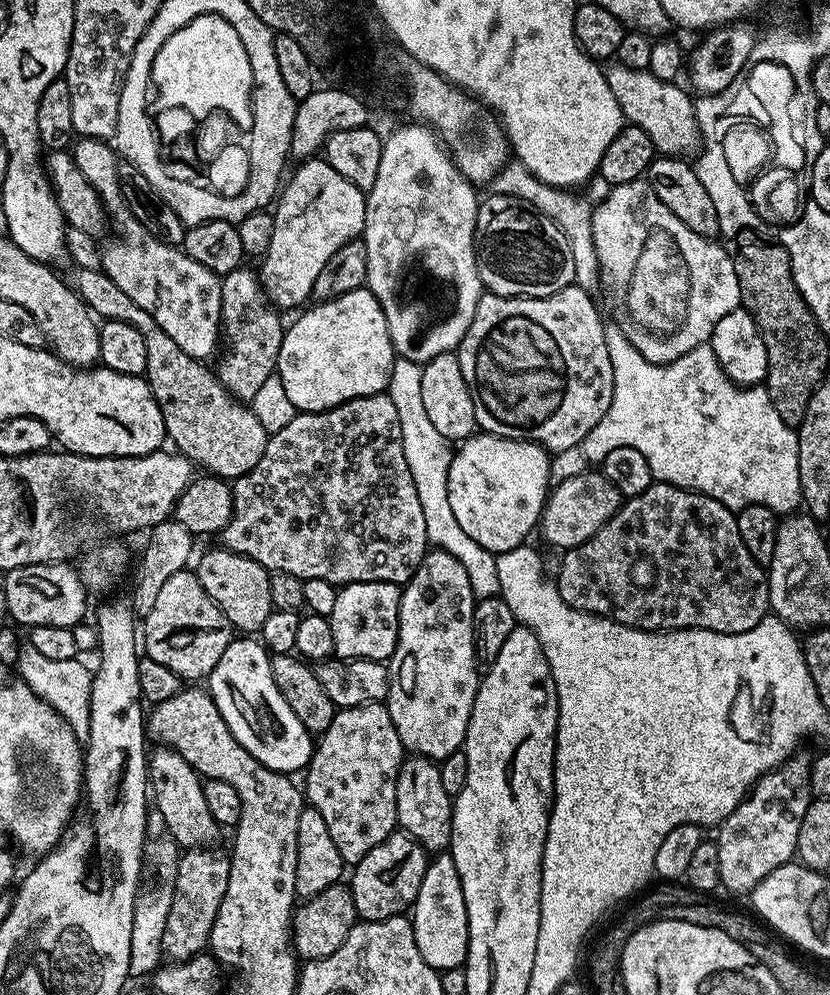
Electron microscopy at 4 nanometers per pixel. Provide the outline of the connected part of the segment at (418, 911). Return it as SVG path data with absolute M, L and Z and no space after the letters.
M437 853L427 866L422 887L412 907L415 942L427 965L439 972L463 967L469 948L469 922L461 879L451 853Z

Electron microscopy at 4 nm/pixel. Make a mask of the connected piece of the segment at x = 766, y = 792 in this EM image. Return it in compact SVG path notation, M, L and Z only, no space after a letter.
M793 754L781 762L773 772L768 772L756 781L751 792L737 808L719 825L718 834L714 839L718 846L718 874L721 885L732 892L751 893L752 889L766 878L778 866L789 863L797 855L796 843L802 826L802 818L806 818L806 810L814 799L810 786L810 772L812 770L813 757Z

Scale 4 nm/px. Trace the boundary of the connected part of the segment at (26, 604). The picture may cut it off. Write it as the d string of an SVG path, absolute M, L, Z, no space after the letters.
M57 562L55 564L27 564L21 568L9 568L3 573L6 578L6 606L9 617L13 621L25 624L25 629L31 630L42 626L62 626L72 628L85 619L84 611L88 608L89 589L86 587L81 573L71 568L71 563Z

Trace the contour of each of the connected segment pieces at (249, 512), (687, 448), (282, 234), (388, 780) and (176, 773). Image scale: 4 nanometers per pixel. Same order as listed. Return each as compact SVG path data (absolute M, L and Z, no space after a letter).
M386 394L379 396L363 396L347 400L327 412L302 412L290 422L290 426L282 426L282 430L271 433L268 445L254 470L245 476L231 481L234 510L227 526L218 534L223 547L237 552L240 556L258 562L269 573L285 572L294 574L299 580L325 580L337 586L354 582L390 582L401 586L408 583L422 562L424 553L429 551L426 534L426 518L422 518L422 502L418 502L418 490L414 490L414 478L410 478L410 466L406 466L406 454L402 450L402 426L398 422L398 410L394 402Z
M618 326L605 327L604 333L606 334L606 350L610 350L610 366L614 366L614 394L606 414L602 414L598 426L594 426L594 430L590 430L590 434L586 434L584 439L582 447L589 465L603 465L606 454L610 454L610 450L618 450L618 446L630 446L634 450L639 450L646 457L646 462L650 462L653 481L687 488L689 492L701 492L718 502L722 502L722 506L727 508L739 510L751 504L761 504L762 506L770 506L770 510L774 510L777 514L792 514L801 507L797 429L791 424L782 422L778 410L774 410L774 402L770 402L767 387L733 384L731 378L722 370L711 343L699 344L694 350L682 354L682 358L678 358L669 364L655 364L646 358L642 358L642 354L638 354L638 350L634 350L634 346Z
M313 158L303 161L300 168L292 177L287 177L282 191L274 204L274 238L270 242L270 250L262 257L261 268L258 268L260 283L264 285L264 292L269 301L277 309L299 309L309 299L314 280L322 271L322 266L329 261L330 256L351 240L357 239L363 233L366 206L368 201L365 193L354 182L346 182L334 166L330 166L327 159Z
M384 702L339 709L328 731L319 737L302 788L307 803L326 821L326 830L330 830L345 865L354 866L378 842L397 831L396 779L405 759L398 730Z
M157 747L156 753L148 756L148 778L150 781L150 796L154 808L160 811L164 824L168 827L167 835L181 849L203 848L211 845L218 832L218 825L206 807L206 794L201 777L196 769L182 758L173 748Z

